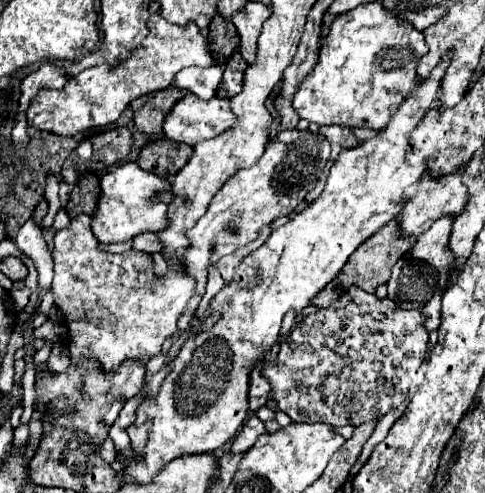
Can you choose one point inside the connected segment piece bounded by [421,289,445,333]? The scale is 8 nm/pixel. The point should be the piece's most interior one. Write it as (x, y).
(431, 311)

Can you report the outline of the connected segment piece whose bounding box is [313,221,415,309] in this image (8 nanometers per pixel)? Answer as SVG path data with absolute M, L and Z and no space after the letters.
M391 221L389 225L381 227L373 237L369 237L369 241L365 241L365 245L361 245L361 249L357 249L357 253L353 253L353 257L349 257L349 261L345 263L345 269L341 269L339 277L335 277L321 293L317 293L317 297L313 297L313 305L319 309L327 309L351 285L357 285L357 287L365 289L367 293L375 293L375 289L379 285L389 281L391 267L395 265L393 261L399 261L411 249L413 243L415 243L413 237L399 237L397 221Z

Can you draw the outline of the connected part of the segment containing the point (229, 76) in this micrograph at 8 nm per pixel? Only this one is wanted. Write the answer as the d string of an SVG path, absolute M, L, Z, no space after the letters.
M233 53L233 57L229 57L229 61L225 63L225 71L223 71L221 85L217 89L217 97L221 99L235 97L241 91L245 69L247 69L247 63L241 57L241 53Z

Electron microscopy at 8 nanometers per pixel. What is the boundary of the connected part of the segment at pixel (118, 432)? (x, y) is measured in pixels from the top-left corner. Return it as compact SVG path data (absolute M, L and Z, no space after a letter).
M115 422L109 431L109 437L113 440L116 449L121 453L122 462L124 465L129 463L129 459L125 457L122 452L130 447L130 440L125 430L120 428Z

